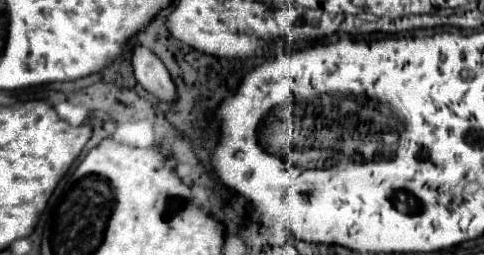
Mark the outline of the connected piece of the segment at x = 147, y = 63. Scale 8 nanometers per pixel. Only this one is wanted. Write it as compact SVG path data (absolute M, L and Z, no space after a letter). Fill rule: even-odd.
M137 47L133 51L133 69L137 83L147 93L165 103L171 103L171 99L175 99L175 83L171 83L169 71L163 67L161 59L149 49Z

